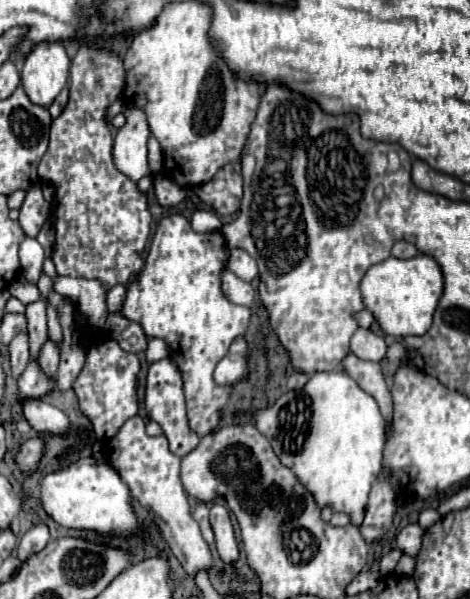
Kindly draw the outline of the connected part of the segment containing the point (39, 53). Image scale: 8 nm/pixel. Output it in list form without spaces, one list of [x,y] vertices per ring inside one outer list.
[[[41,43],[33,47],[21,69],[21,85],[31,103],[49,107],[67,85],[69,57],[63,43]]]

